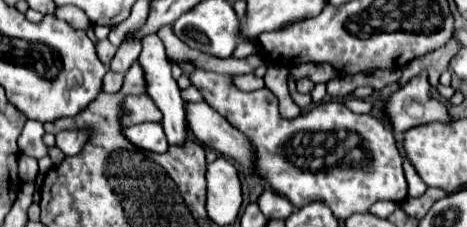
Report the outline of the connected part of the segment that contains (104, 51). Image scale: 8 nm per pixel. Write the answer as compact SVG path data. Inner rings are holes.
M104 39L104 41L96 41L96 51L98 51L98 57L100 57L104 63L108 63L110 57L116 53L116 47L114 47L108 39Z

